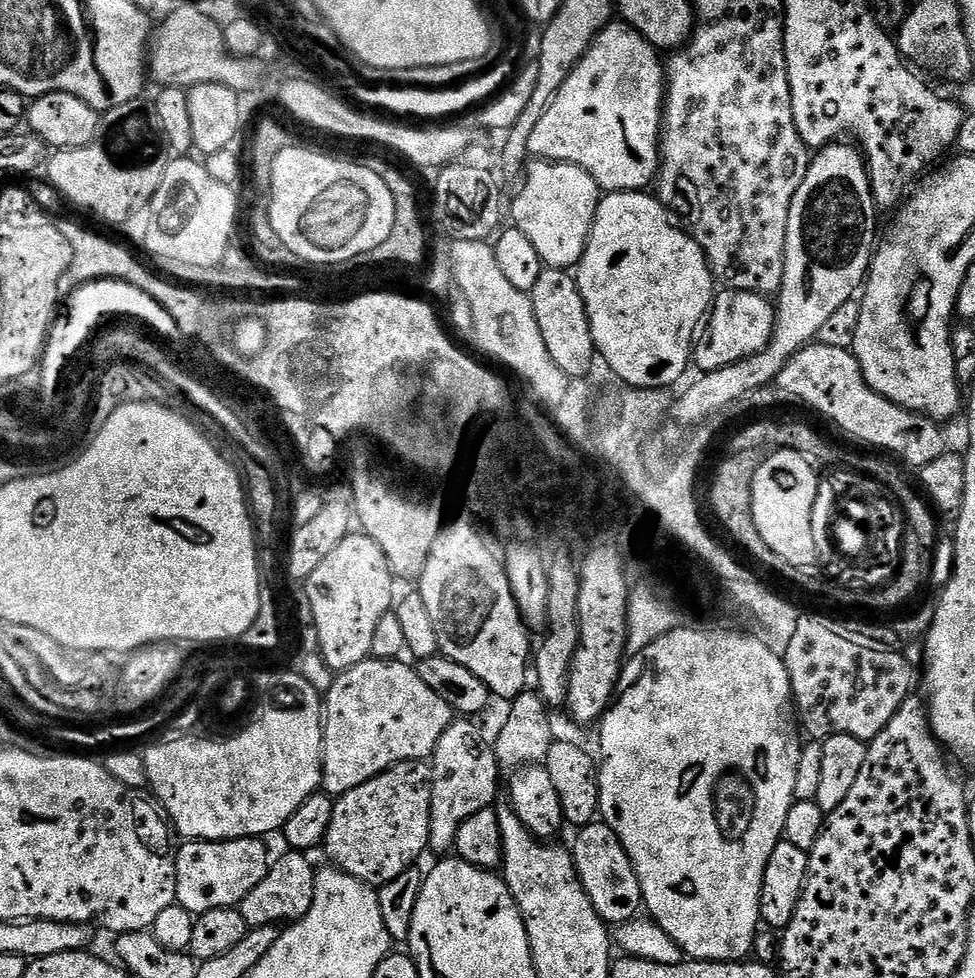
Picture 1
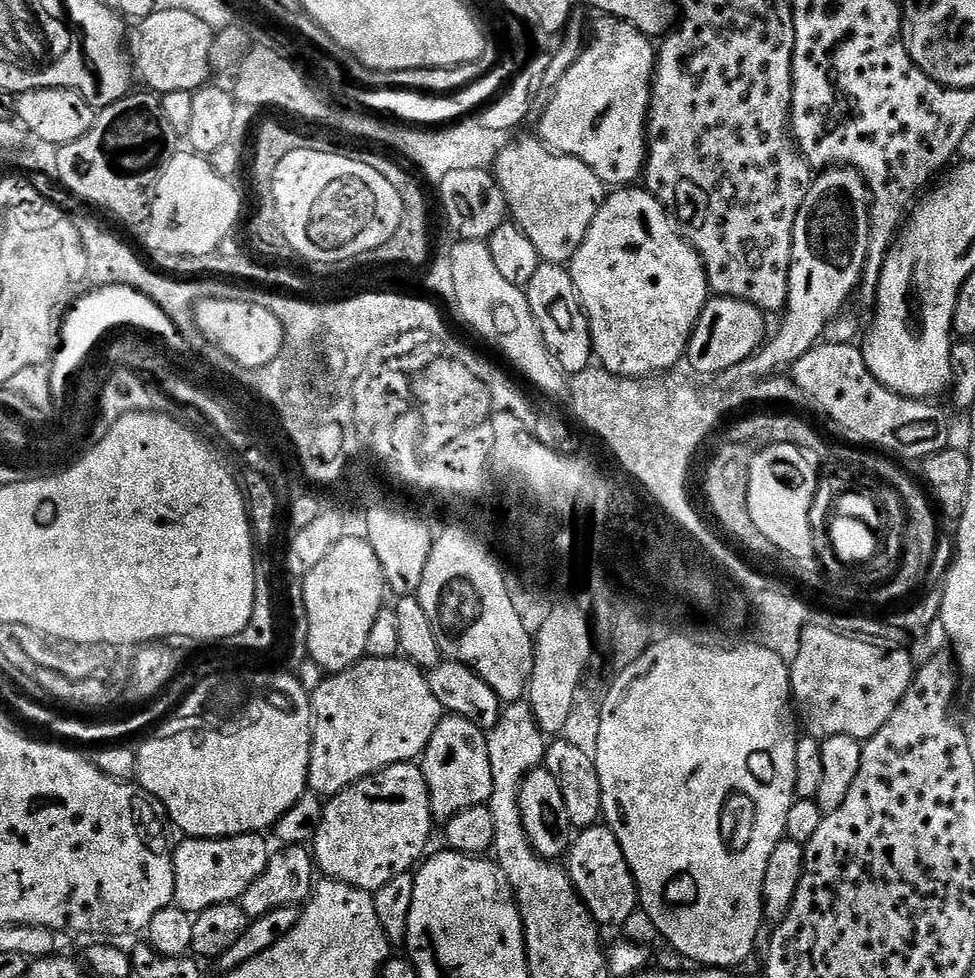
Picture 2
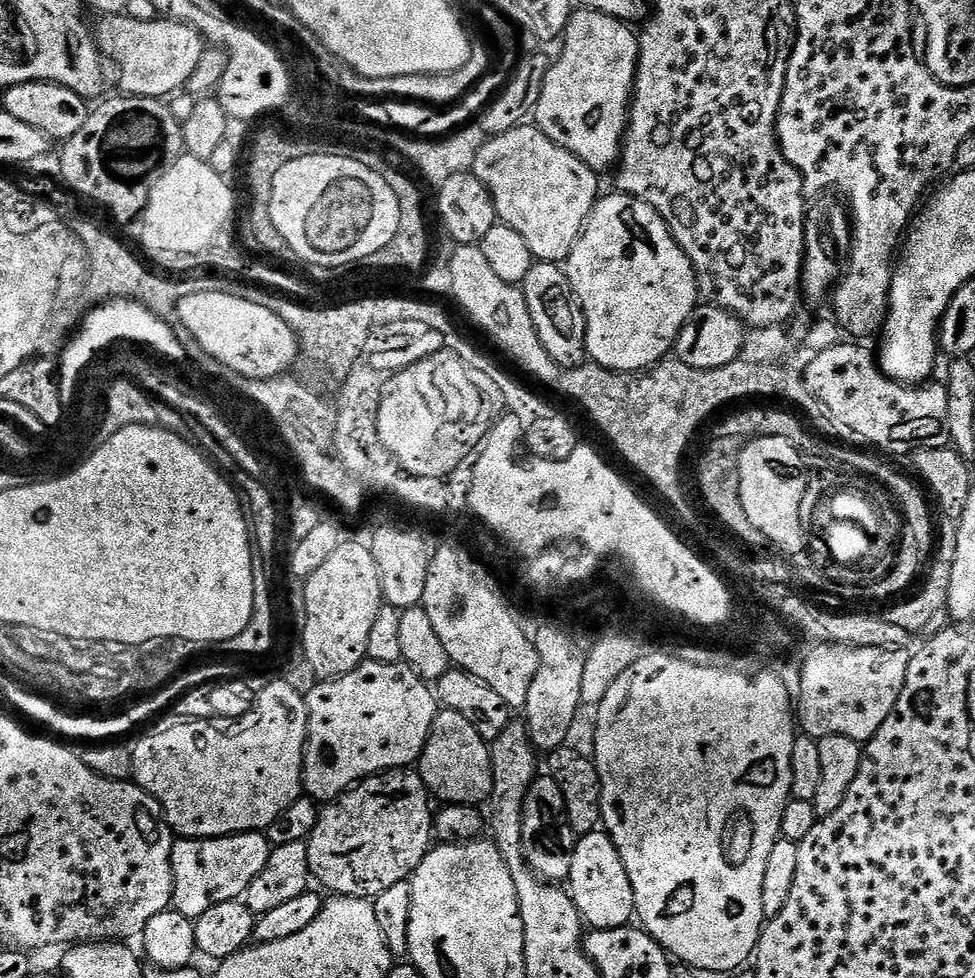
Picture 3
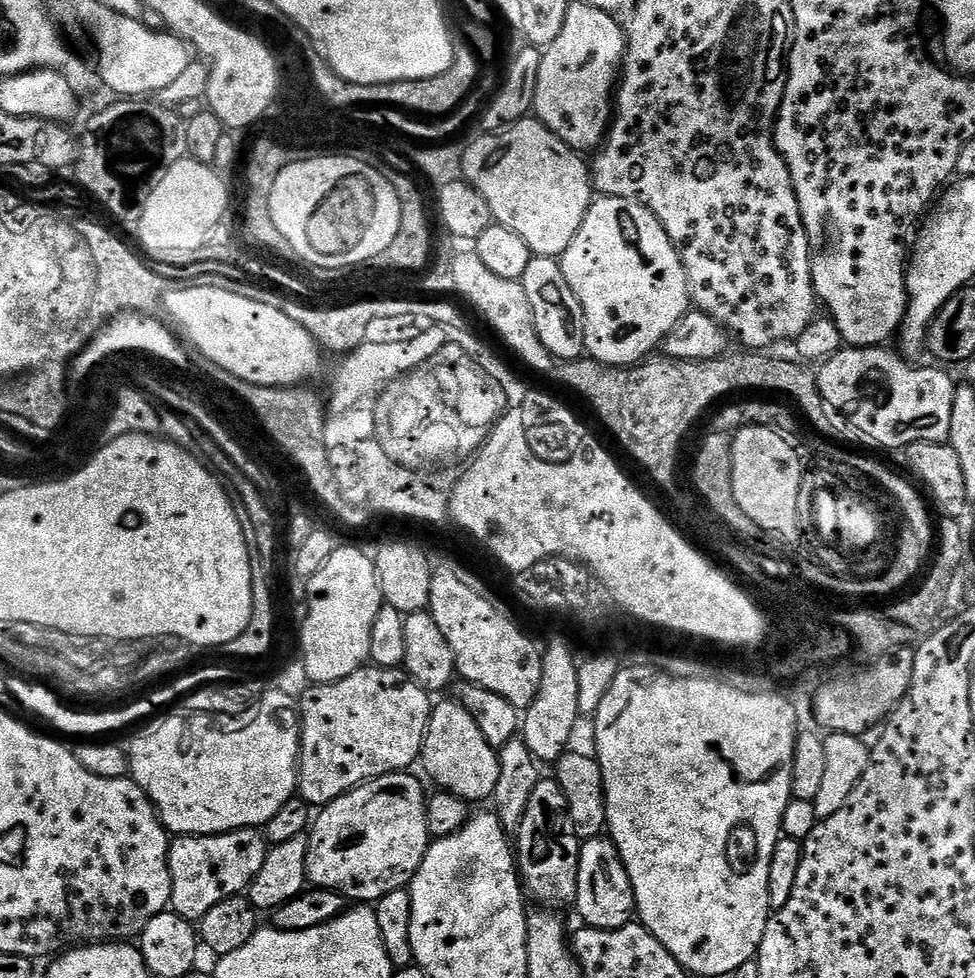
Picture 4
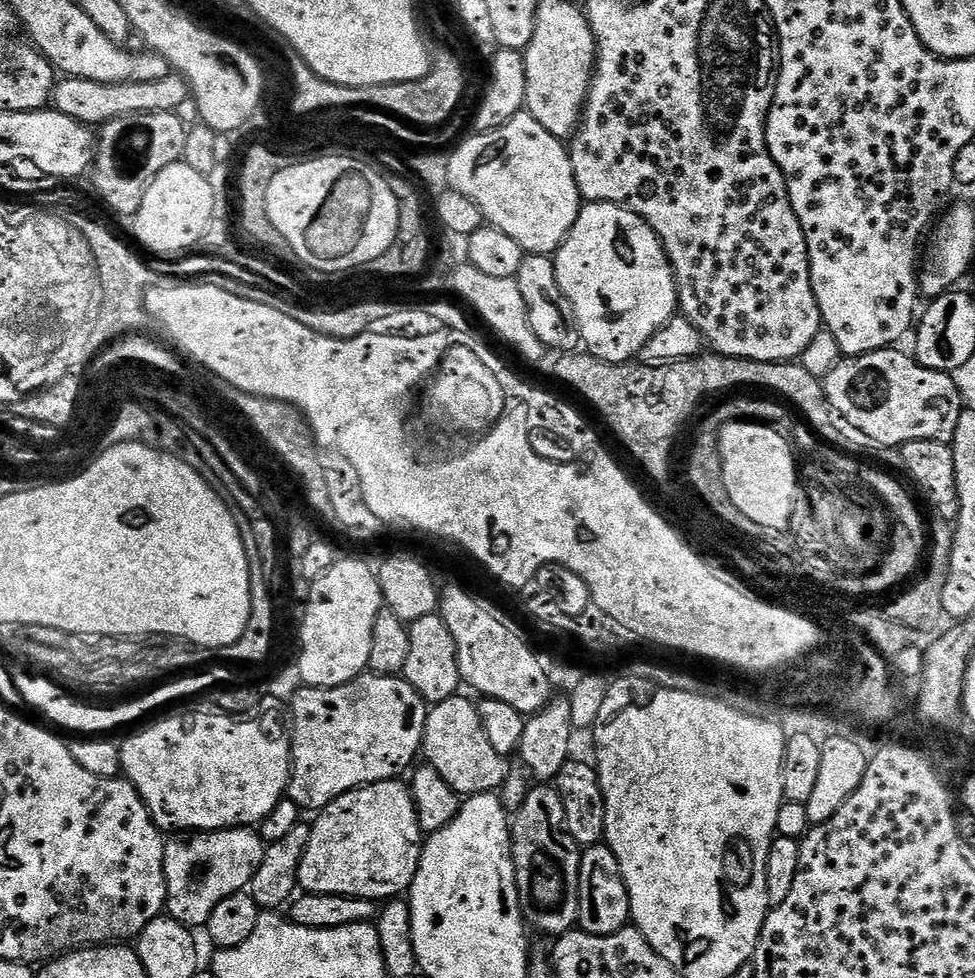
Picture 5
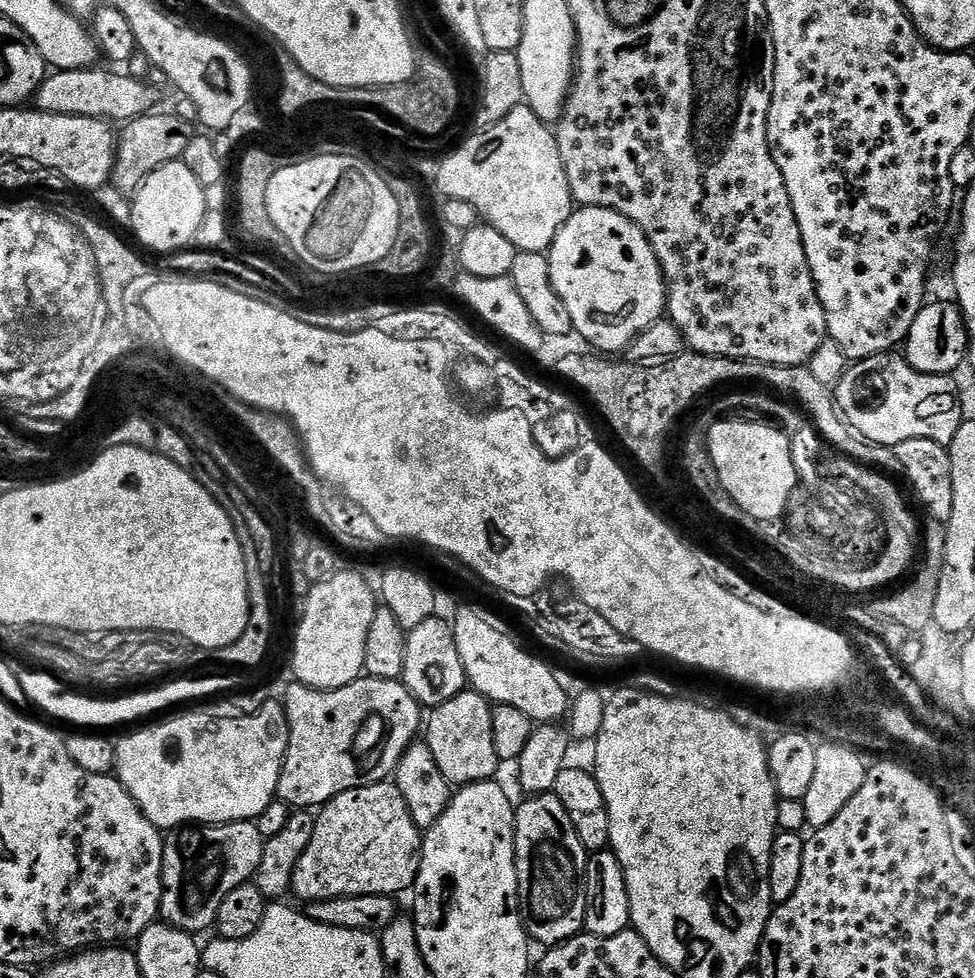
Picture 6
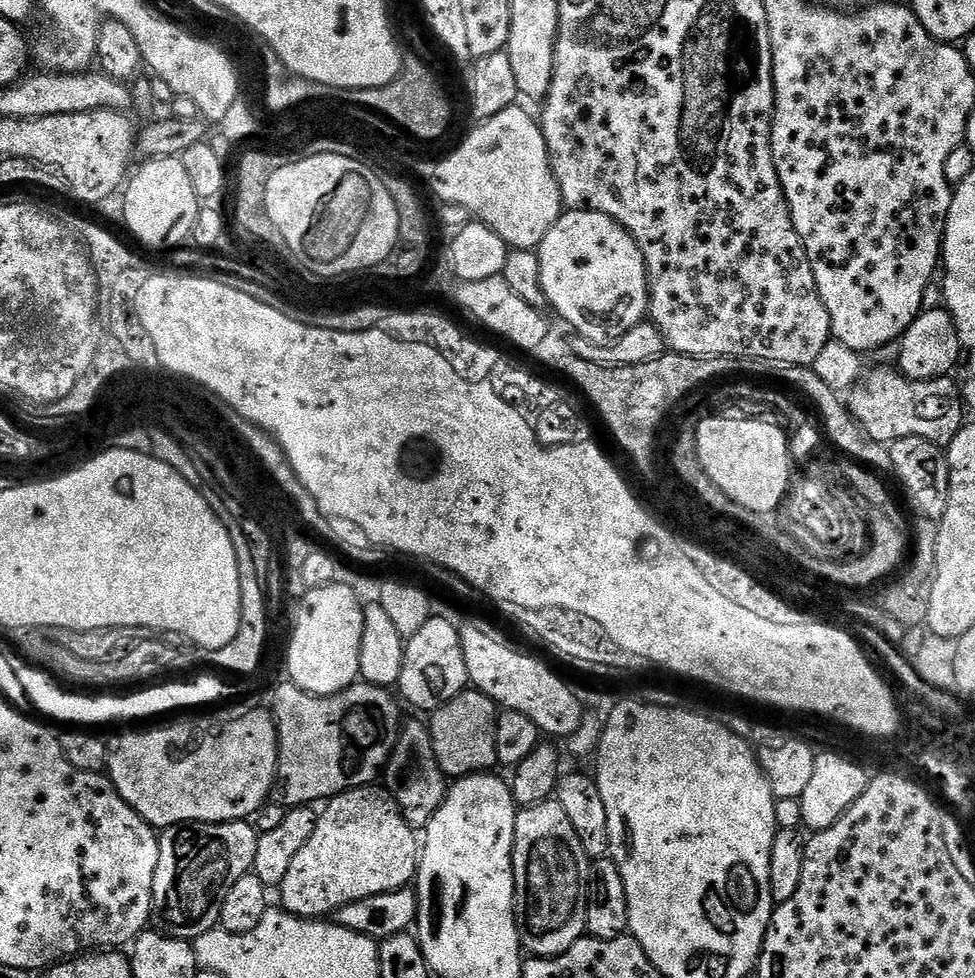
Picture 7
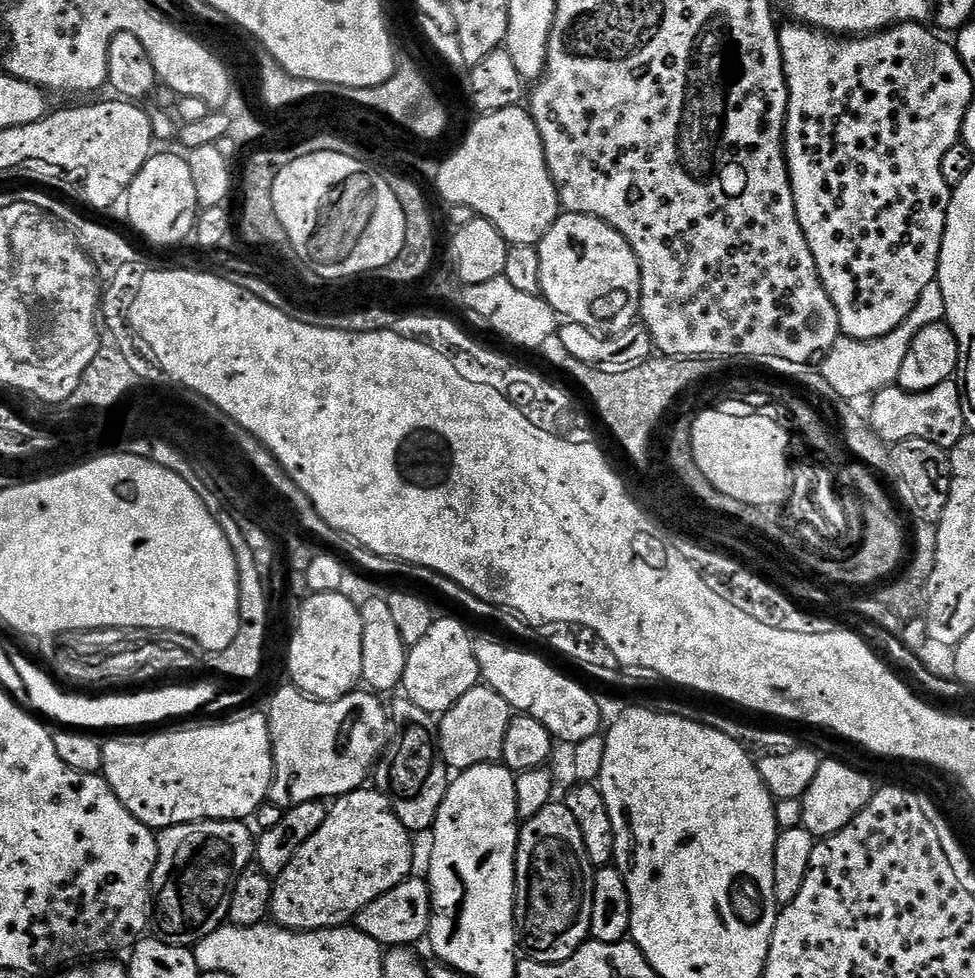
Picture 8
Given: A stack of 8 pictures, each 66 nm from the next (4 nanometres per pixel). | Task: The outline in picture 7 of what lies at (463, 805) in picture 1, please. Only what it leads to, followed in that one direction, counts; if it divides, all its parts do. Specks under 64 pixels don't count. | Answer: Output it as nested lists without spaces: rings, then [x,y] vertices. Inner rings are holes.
[[[473,688],[465,689],[450,702],[431,713],[430,731],[436,761],[445,777],[459,778],[487,773],[497,767],[496,717],[498,706]]]

